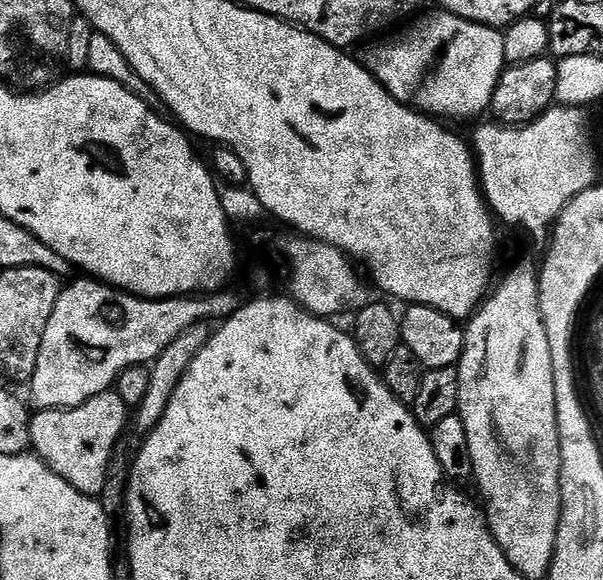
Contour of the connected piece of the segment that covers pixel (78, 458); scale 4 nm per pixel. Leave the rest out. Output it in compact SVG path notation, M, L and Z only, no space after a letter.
M110 389L73 408L36 410L31 416L31 446L34 454L51 467L57 477L69 481L73 489L99 497L107 487L107 470L126 427L128 430L128 405L121 401L118 391Z

